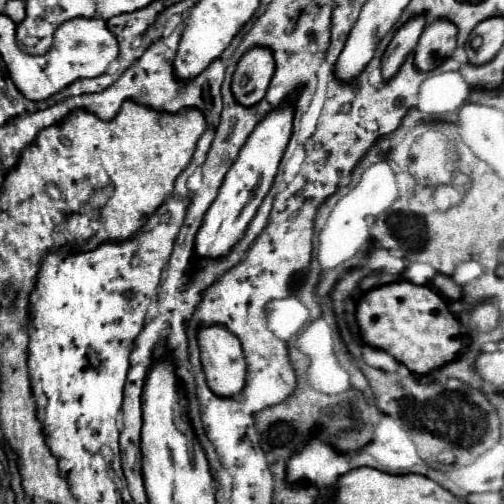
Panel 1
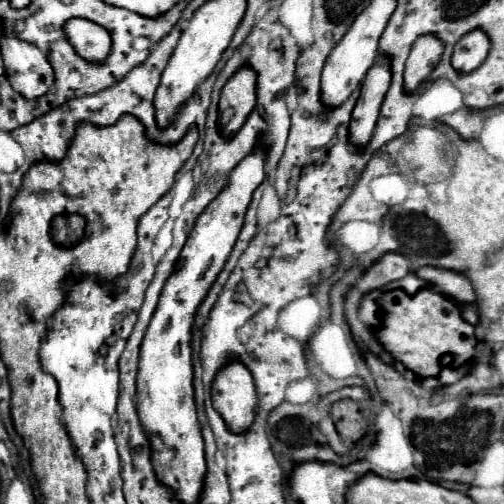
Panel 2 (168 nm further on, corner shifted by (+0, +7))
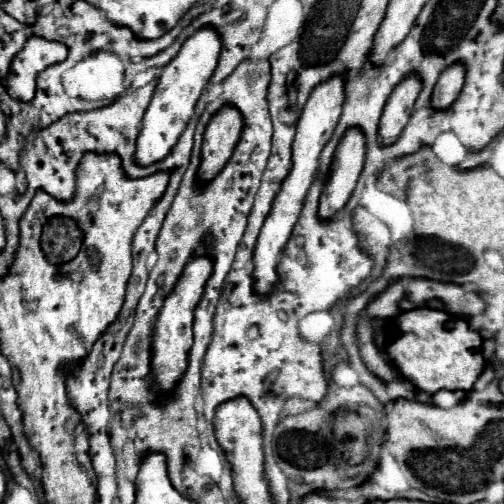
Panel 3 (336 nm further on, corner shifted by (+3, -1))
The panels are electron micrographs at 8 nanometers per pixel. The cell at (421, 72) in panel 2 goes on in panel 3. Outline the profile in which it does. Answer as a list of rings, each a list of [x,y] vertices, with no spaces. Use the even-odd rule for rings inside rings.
[[[408,76],[390,94],[390,98],[384,106],[380,124],[378,124],[378,136],[380,136],[382,146],[394,144],[398,140],[398,136],[402,134],[402,130],[408,124],[408,118],[412,114],[420,88],[422,88],[420,80],[416,76]]]

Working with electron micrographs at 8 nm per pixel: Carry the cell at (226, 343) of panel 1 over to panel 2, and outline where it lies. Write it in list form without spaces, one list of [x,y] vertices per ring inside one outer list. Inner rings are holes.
[[[233,358],[213,380],[213,406],[233,432],[243,432],[253,424],[257,394],[249,368]]]

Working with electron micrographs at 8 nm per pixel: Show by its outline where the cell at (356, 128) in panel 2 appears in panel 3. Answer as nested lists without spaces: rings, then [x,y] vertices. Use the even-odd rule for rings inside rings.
[[[350,128],[336,148],[332,168],[320,194],[318,218],[332,220],[348,202],[364,166],[364,134]]]

